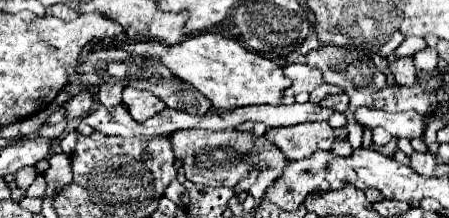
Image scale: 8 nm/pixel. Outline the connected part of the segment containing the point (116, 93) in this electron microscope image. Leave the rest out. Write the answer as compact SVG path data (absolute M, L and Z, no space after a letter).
M118 83L100 85L96 91L96 99L100 105L106 105L106 107L122 103L122 85L118 85Z

